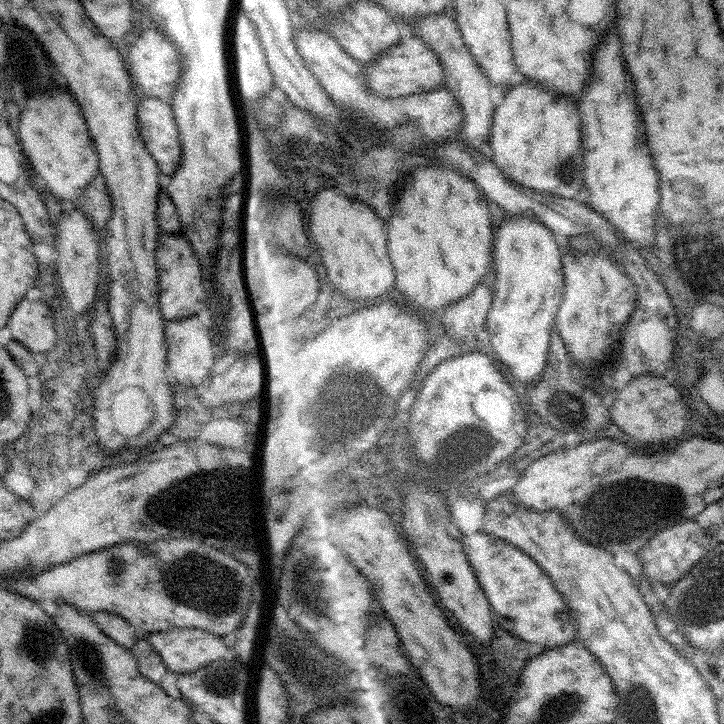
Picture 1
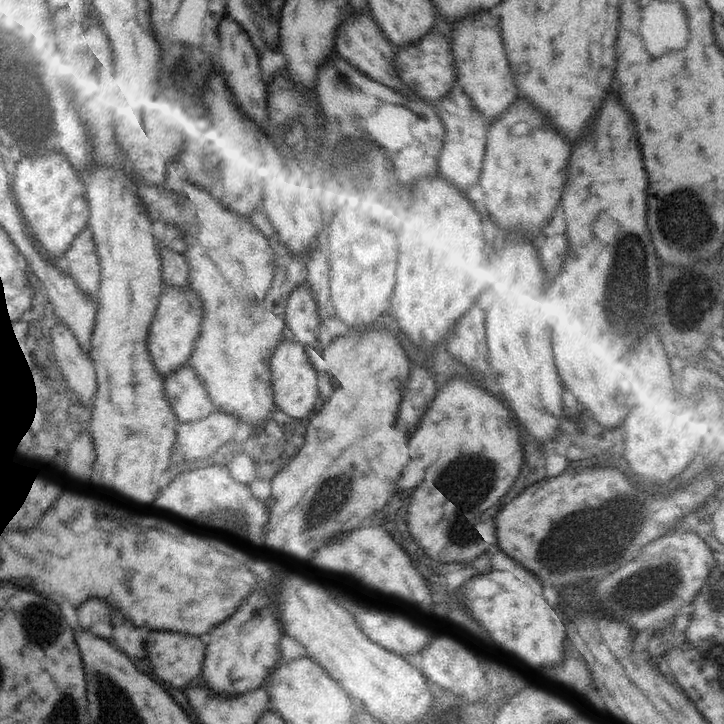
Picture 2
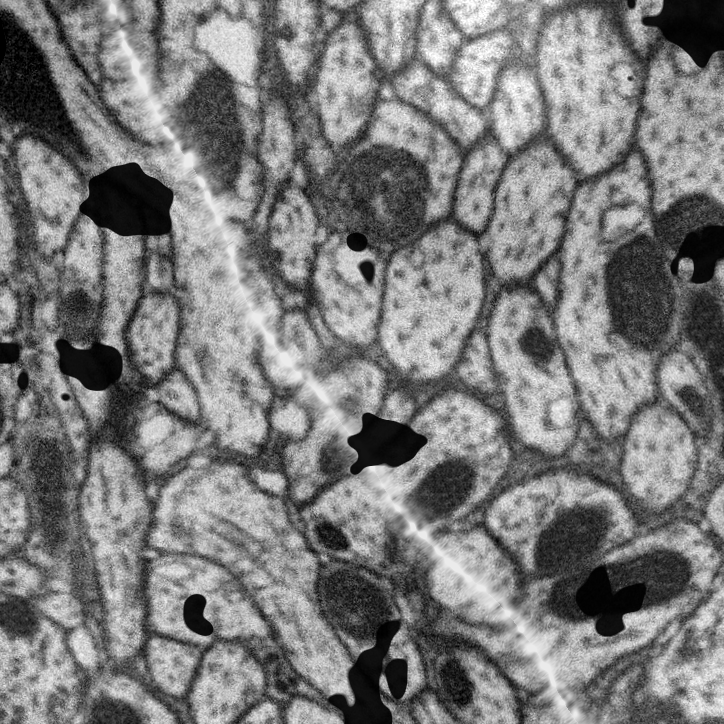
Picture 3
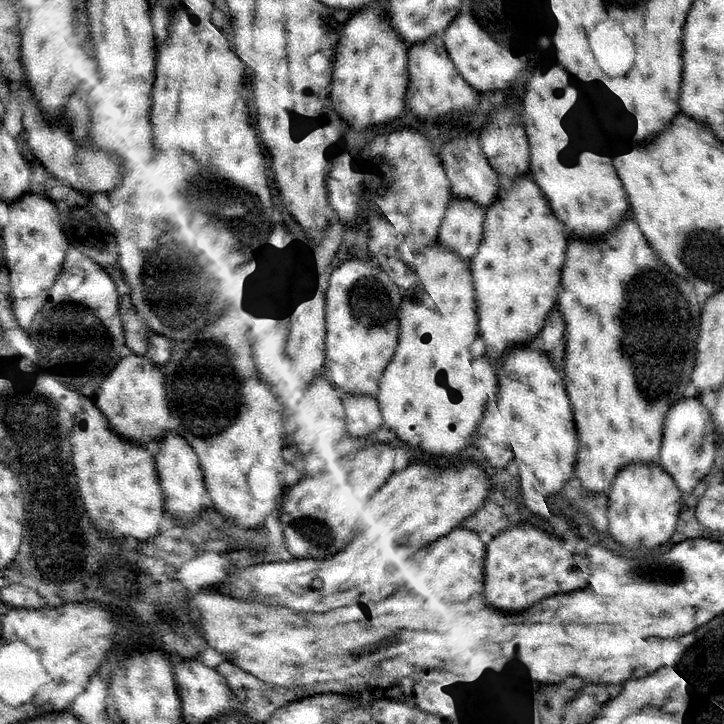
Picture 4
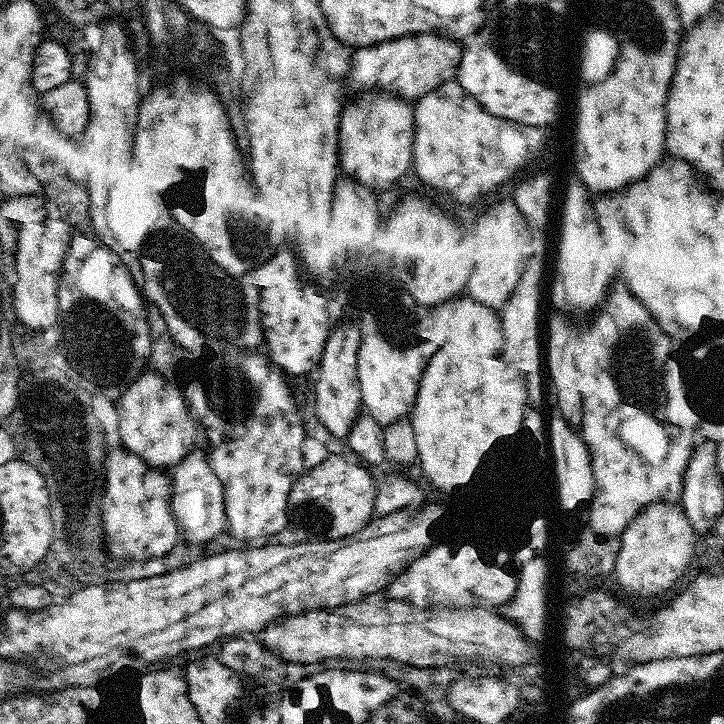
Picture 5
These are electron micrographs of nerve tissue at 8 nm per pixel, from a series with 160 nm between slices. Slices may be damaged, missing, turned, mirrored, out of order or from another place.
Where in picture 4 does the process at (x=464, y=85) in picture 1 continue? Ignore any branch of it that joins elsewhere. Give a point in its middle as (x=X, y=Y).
(x=461, y=229)

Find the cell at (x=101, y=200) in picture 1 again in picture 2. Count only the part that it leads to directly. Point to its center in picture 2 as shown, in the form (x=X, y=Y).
(x=82, y=254)

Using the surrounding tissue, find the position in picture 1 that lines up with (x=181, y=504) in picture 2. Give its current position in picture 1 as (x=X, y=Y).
(x=191, y=476)

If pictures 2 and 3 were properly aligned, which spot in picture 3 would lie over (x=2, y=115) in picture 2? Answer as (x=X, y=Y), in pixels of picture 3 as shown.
(x=0, y=75)

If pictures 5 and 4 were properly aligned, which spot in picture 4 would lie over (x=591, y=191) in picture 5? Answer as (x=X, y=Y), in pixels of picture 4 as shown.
(x=621, y=173)

